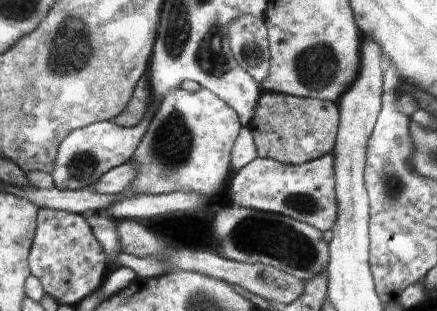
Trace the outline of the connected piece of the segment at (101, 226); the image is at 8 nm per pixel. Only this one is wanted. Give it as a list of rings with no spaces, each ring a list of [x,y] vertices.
[[[90,213],[86,216],[90,225],[94,228],[98,239],[105,246],[105,250],[110,257],[111,270],[118,268],[117,264],[113,263],[113,259],[120,253],[124,252],[121,246],[121,234],[119,233],[119,220],[112,217],[108,213]]]

